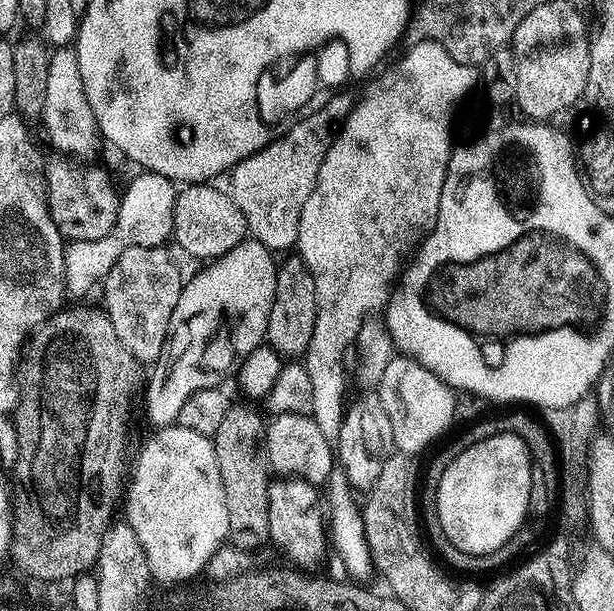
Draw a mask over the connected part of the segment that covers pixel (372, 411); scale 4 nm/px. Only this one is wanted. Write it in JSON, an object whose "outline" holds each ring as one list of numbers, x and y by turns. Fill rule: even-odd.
{"outline":[[369,389,357,400,350,402,342,417,342,429,339,441,335,446,335,459,345,468,347,481,357,493,367,493,379,481,379,472,394,454,391,421,387,418,387,409,383,409,383,401,376,390]]}

